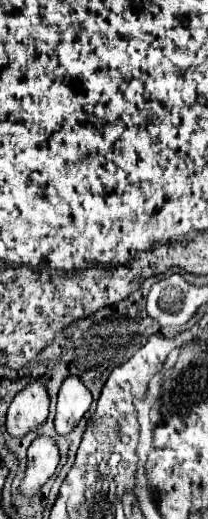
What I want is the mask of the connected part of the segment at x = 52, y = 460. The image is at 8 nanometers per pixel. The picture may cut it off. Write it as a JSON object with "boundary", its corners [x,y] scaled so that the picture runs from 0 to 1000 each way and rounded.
{"boundary":[[[231,842],[163,846],[163,854],[135,861],[125,915],[96,927],[96,950],[125,961],[154,961],[202,950],[202,938],[279,900],[279,884],[288,884],[279,861],[250,846]]]}

